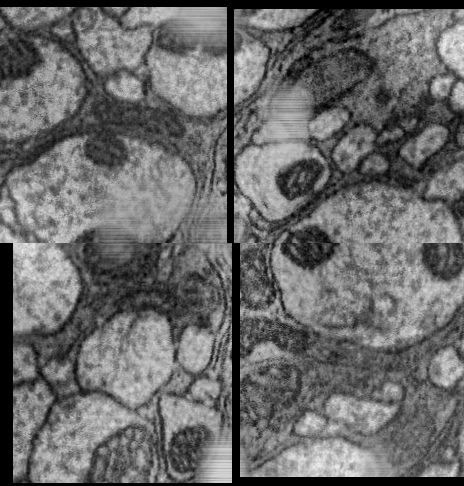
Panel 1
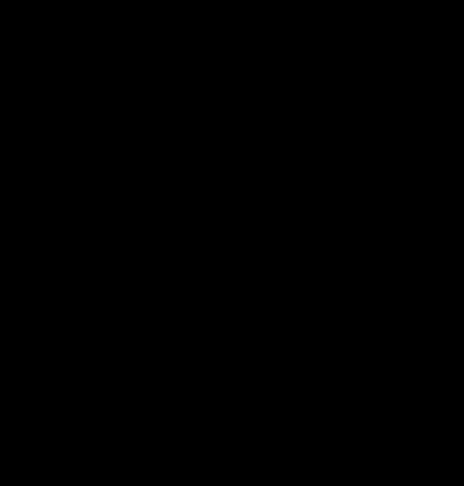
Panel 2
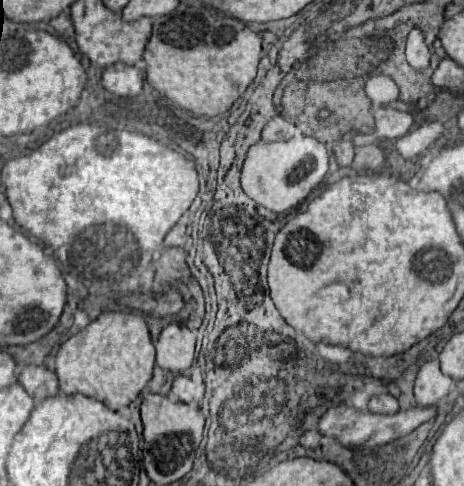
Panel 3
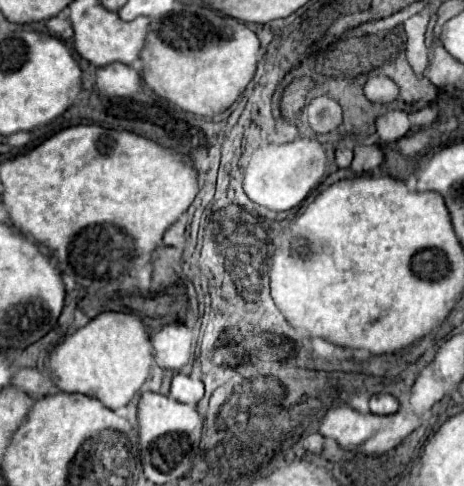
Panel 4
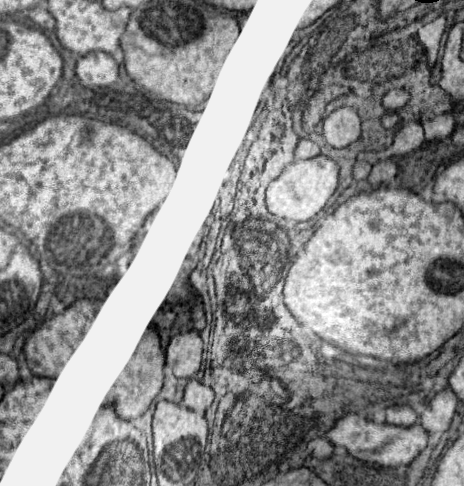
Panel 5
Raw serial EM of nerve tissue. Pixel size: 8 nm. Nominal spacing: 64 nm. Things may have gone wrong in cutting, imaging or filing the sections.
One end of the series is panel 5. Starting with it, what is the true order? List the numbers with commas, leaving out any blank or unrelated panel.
5, 4, 3, 1

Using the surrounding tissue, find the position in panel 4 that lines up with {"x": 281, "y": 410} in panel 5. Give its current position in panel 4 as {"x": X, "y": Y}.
{"x": 277, "y": 407}

